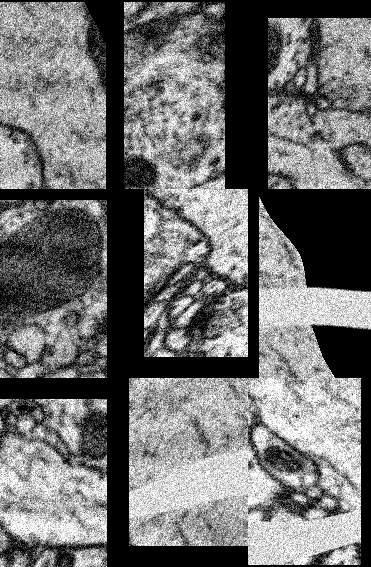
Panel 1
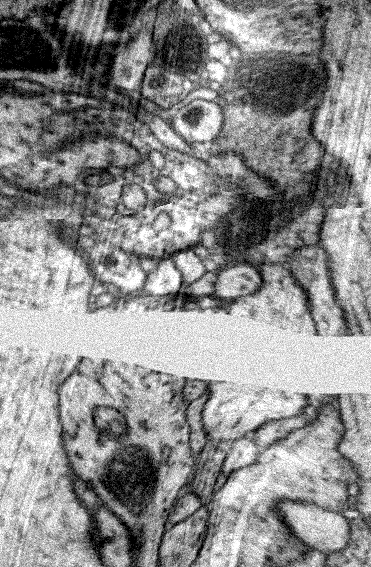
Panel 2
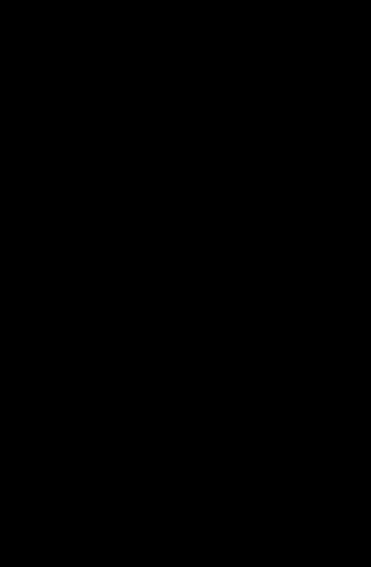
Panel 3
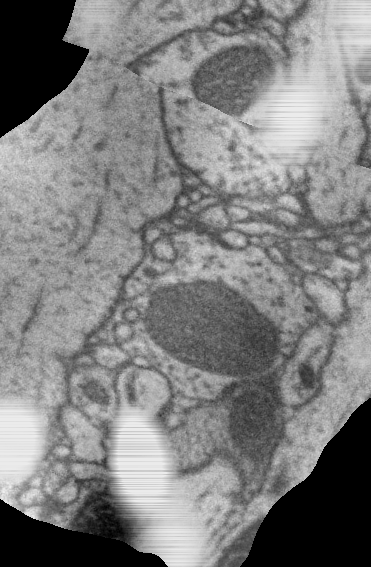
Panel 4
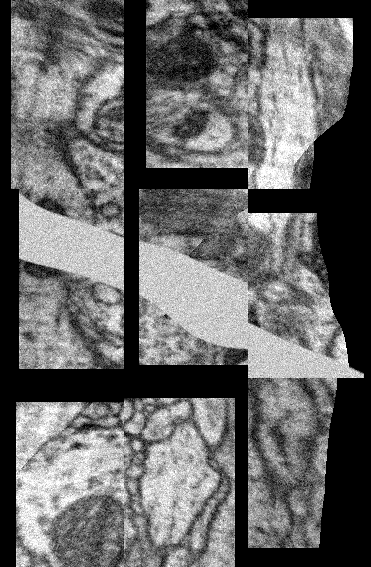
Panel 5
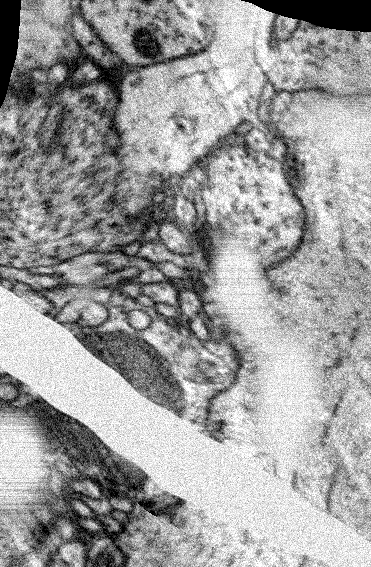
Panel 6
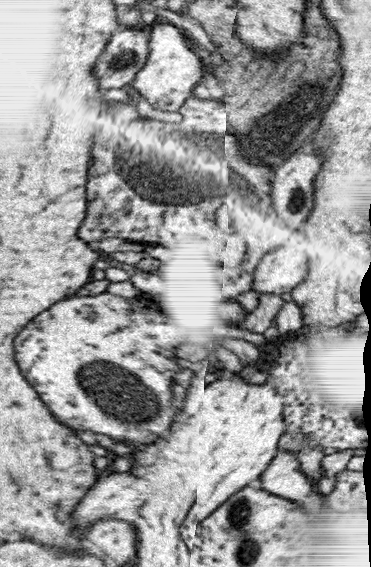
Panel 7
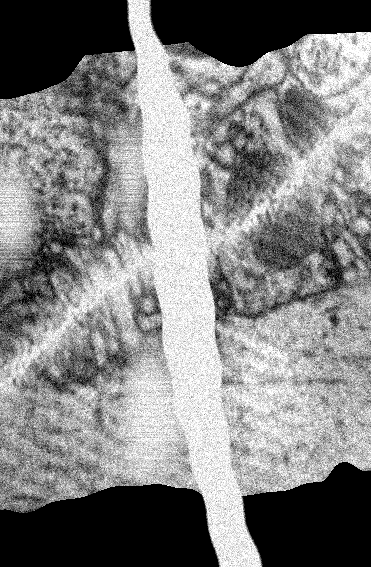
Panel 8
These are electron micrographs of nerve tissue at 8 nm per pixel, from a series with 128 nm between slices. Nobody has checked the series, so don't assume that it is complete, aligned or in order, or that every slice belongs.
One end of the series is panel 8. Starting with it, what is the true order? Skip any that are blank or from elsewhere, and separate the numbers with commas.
8, 6, 1, 7, 4, 5, 2

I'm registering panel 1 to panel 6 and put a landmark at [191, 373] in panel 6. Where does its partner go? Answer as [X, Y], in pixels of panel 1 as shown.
[152, 244]

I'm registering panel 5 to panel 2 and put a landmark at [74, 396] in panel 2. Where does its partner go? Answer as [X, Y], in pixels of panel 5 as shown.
[29, 482]

